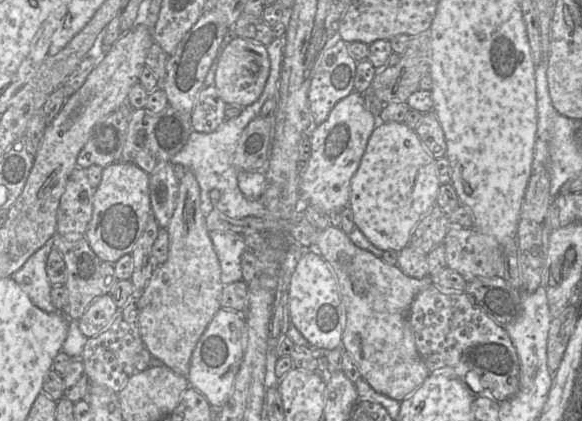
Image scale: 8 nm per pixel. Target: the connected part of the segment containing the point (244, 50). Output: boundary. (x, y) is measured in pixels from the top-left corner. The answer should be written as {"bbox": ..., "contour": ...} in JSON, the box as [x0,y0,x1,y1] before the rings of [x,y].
{"bbox":[214,36,270,107],"contour":[[[236,36],[224,48],[215,73],[214,85],[229,105],[246,107],[261,96],[270,73],[270,60],[266,46]]]}

